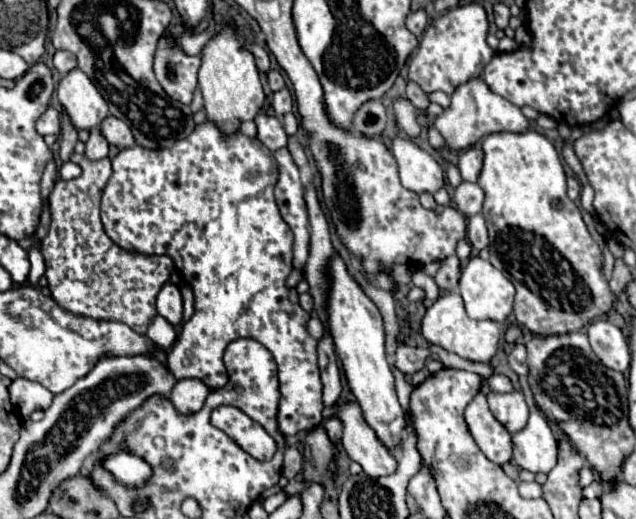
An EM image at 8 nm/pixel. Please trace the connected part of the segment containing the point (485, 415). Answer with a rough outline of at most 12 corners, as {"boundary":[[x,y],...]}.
{"boundary":[[485,394],[467,404],[465,420],[491,462],[511,460],[511,434],[491,414]]}

